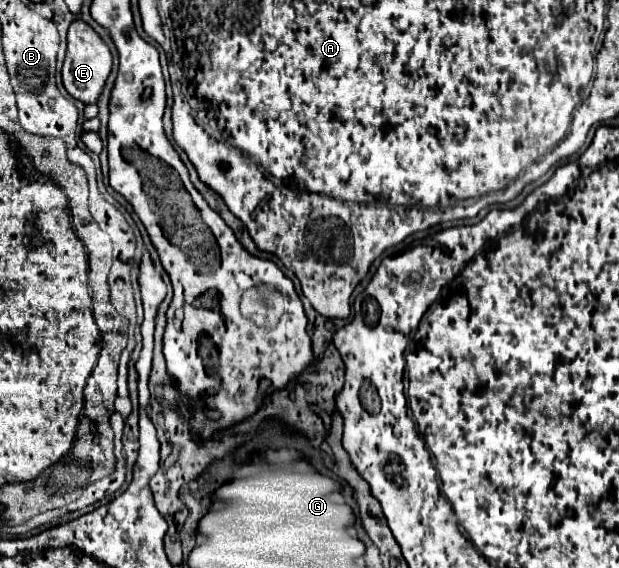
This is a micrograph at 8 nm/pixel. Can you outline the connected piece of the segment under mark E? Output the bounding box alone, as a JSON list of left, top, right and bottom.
[63,18,111,104]

